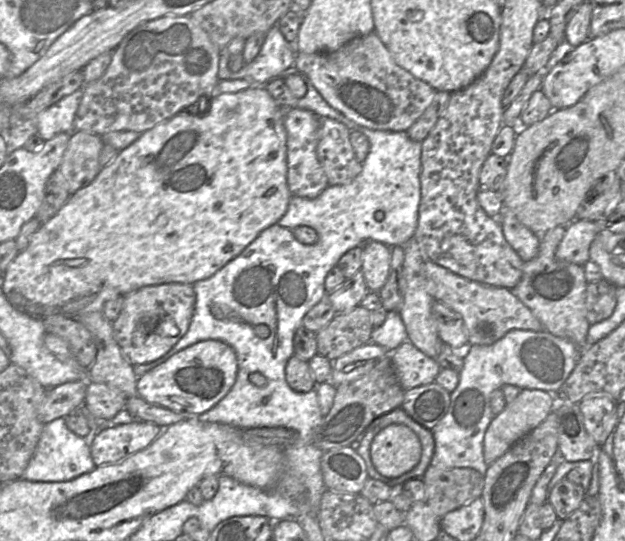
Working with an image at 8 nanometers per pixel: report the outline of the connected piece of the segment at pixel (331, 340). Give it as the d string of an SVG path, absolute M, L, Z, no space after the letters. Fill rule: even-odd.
M359 305L347 313L336 314L329 324L316 333L317 354L335 361L371 342L371 333L374 330L371 312Z

